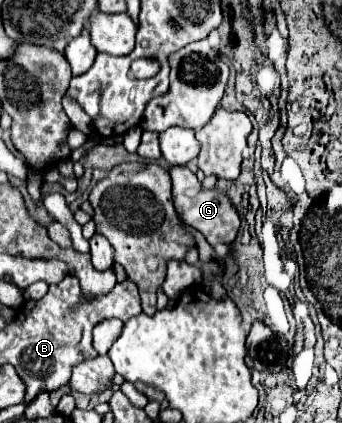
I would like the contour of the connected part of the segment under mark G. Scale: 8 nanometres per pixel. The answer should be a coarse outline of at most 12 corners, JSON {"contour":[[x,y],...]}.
{"contour":[[174,166],[176,214],[210,246],[234,242],[240,216],[228,194]]}

